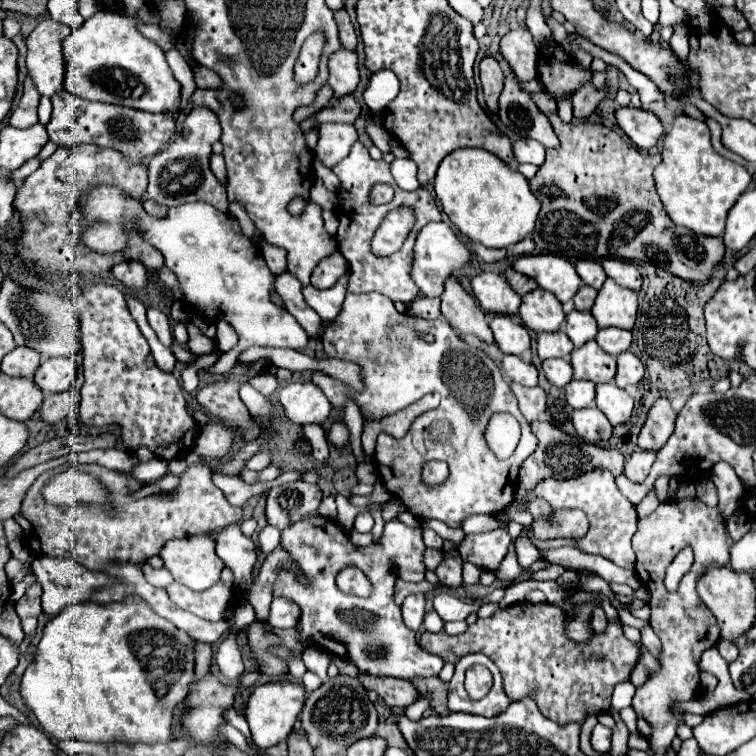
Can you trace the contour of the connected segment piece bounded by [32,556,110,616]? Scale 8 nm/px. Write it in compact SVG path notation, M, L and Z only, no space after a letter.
M36 556L36 560L32 562L32 572L36 576L36 580L42 584L44 594L42 594L42 612L56 616L62 608L70 606L72 602L86 602L90 600L90 594L94 588L106 586L110 580L100 574L100 572L90 572L84 566L80 566L78 562L70 560L70 558L48 558L48 556Z

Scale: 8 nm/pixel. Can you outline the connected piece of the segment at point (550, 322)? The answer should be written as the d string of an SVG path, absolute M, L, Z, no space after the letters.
M536 288L522 298L518 316L522 318L524 326L534 332L558 332L564 324L562 304L554 294L542 288Z

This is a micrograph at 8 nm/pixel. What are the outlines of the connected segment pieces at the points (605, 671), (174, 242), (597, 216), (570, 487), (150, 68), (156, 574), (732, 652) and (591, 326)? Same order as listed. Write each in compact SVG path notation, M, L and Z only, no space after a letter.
M520 602L504 610L496 610L490 618L478 618L464 634L448 636L446 632L424 632L420 646L440 656L444 662L456 664L460 656L470 652L486 654L500 670L504 690L510 700L534 696L540 712L556 724L582 722L586 714L606 712L612 688L628 682L640 660L640 646L626 640L618 624L608 624L604 634L594 634L588 644L572 644L562 632L564 612L552 604Z
M98 184L84 190L78 200L78 212L82 214L84 230L80 236L86 248L98 254L122 252L128 246L128 228L138 232L142 240L162 252L164 266L176 274L182 302L200 312L208 322L218 324L218 320L224 320L234 328L238 334L236 346L222 354L216 364L201 369L204 374L226 374L234 366L236 356L250 346L306 348L306 330L286 308L272 302L276 276L266 266L260 248L244 236L236 216L226 214L204 200L196 200L172 206L164 218L156 218L146 214L140 198L110 184Z
M536 94L534 102L548 116L560 140L558 148L546 150L544 164L540 166L538 174L530 178L530 188L542 202L542 210L532 232L536 250L564 256L570 262L582 258L622 258L630 262L650 262L690 284L706 284L712 278L714 268L724 258L724 242L720 244L720 238L688 232L688 228L672 224L672 220L666 216L652 180L652 170L660 162L660 154L650 154L636 148L632 142L624 140L618 132L606 128L600 122L562 122L556 114L556 102L550 94Z
M592 470L588 474L582 474L570 480L544 478L536 486L534 494L544 498L552 508L580 508L582 512L586 512L590 520L590 530L588 530L588 536L578 540L578 548L590 554L602 554L614 564L634 570L634 552L630 546L630 538L636 532L638 516L636 516L634 504L630 504L628 500L624 500L624 496L620 496L614 476L608 470Z
M96 12L92 18L88 18L80 30L72 32L64 40L64 56L66 56L64 88L78 98L130 106L146 112L176 110L180 106L180 82L174 78L170 70L164 50L150 38L142 36L142 32L136 26L138 26L136 20L116 12Z
M144 564L142 566L142 570L144 570L144 576L146 576L146 580L152 584L152 586L160 586L160 588L168 588L172 582L174 582L174 578L172 578L172 574L166 570L166 568L160 568L160 570L154 570L154 568L150 568L148 564Z
M720 638L720 640L716 644L716 648L720 652L721 656L728 662L731 663L739 655L739 650L732 641L724 640Z
M572 310L566 316L566 328L564 328L564 332L572 340L572 344L576 348L580 348L588 340L594 340L594 336L598 332L598 326L596 326L596 320L594 320L594 316L590 312Z

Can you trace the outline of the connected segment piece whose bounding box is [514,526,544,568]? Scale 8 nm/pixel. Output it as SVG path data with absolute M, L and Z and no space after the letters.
M522 526L522 532L520 536L514 540L514 548L516 548L516 556L518 556L518 562L522 568L530 568L534 562L538 560L544 560L542 552L538 546L532 544L532 540L528 538L528 526Z

